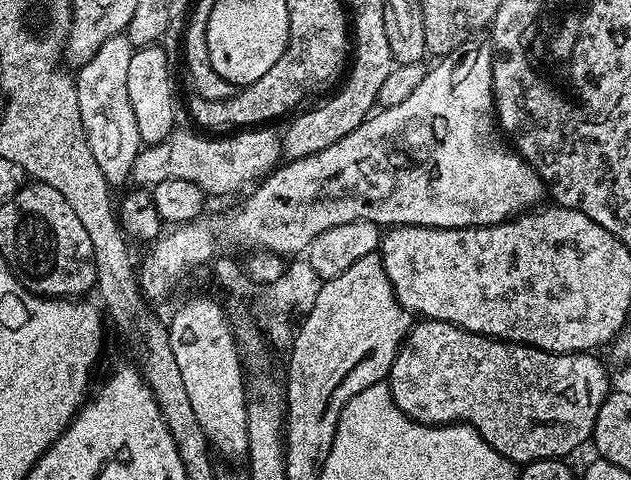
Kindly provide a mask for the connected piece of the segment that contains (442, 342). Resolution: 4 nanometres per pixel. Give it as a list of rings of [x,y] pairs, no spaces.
[[[418,320],[411,325],[410,333],[407,334],[401,348],[398,349],[398,355],[390,369],[388,385],[396,408],[400,408],[400,412],[407,414],[414,422],[422,422],[426,426],[444,426],[458,423],[471,426],[473,430],[480,432],[480,436],[484,436],[484,440],[488,440],[488,444],[492,444],[492,448],[496,448],[496,452],[500,452],[500,456],[504,456],[509,462],[525,464],[538,461],[541,458],[565,459],[568,456],[566,454],[572,453],[577,446],[582,446],[585,442],[587,445],[591,441],[597,413],[600,412],[601,405],[604,404],[607,395],[612,390],[610,378],[606,375],[601,360],[594,357],[598,356],[590,352],[553,354],[552,352],[537,350],[535,346],[522,346],[518,342],[503,342],[500,338],[489,338],[483,334],[468,332],[456,324]]]

